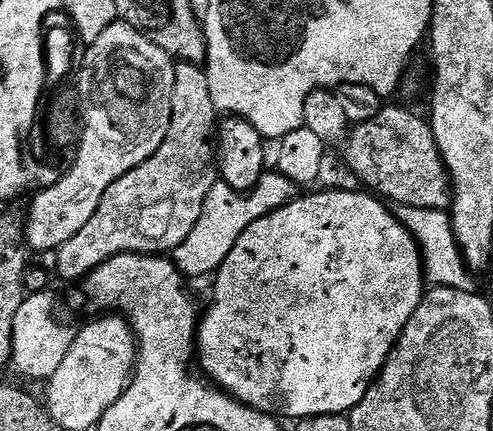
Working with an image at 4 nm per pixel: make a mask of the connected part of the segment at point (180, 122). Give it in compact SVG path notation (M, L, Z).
M180 61L175 66L175 82L173 83L173 119L169 127L169 135L165 143L152 157L145 159L133 171L121 175L113 187L105 191L93 219L69 239L55 254L54 272L67 281L82 282L101 263L113 259L122 253L145 253L148 255L170 254L178 245L185 243L185 238L193 227L197 227L197 219L201 219L201 211L205 207L206 196L217 180L217 149L213 142L217 137L217 110L213 103L213 95L209 95L207 74L198 65L190 65Z

